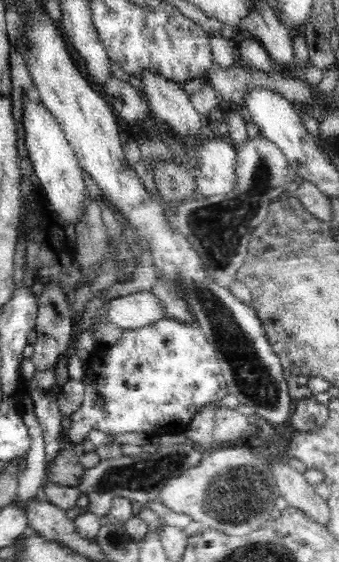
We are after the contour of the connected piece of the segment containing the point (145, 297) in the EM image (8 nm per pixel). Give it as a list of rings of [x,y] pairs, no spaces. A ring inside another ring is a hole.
[[[138,291],[110,301],[103,323],[114,323],[123,330],[142,327],[167,318],[163,304],[151,291]]]

